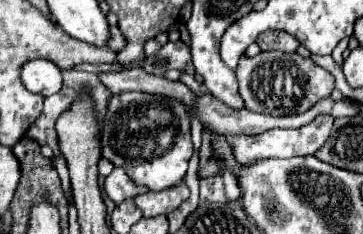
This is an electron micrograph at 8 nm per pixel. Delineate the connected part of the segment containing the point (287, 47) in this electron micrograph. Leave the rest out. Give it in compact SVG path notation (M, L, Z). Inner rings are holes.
M266 31L258 37L258 45L262 47L262 51L270 51L270 49L278 49L278 51L286 51L286 53L296 53L296 49L300 47L300 43L296 43L296 37L284 33L284 31Z

